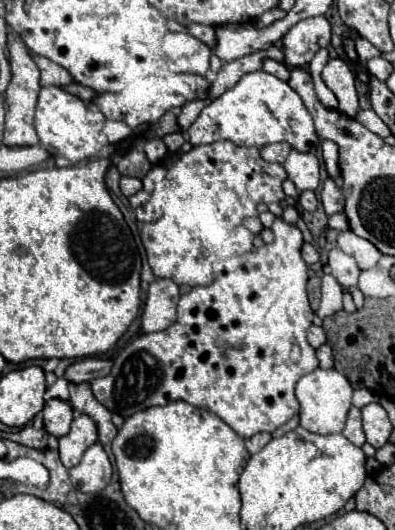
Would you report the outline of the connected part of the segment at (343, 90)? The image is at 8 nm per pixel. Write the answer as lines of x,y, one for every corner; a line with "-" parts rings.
330,59
322,71
324,83
334,91
338,99
338,111
348,117
358,113
358,93
354,87
354,73
344,59

